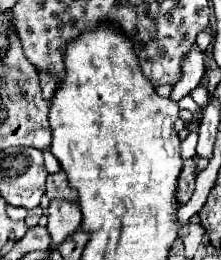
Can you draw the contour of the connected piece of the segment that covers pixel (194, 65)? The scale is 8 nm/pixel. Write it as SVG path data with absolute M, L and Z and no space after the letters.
M197 44L191 48L191 52L187 54L185 62L183 62L183 76L181 80L173 86L173 92L171 92L171 100L177 100L179 102L183 96L187 96L193 88L199 86L199 80L205 72L203 52L197 48Z

